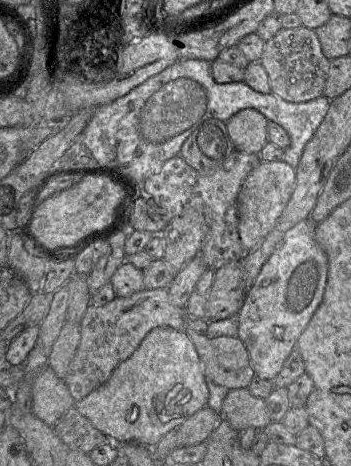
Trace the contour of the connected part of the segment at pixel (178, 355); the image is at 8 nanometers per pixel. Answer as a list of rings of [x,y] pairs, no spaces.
[[[168,326],[153,328],[133,354],[119,363],[109,379],[74,407],[115,444],[135,442],[153,448],[162,437],[207,406],[209,389],[203,367],[191,338],[185,330]]]

